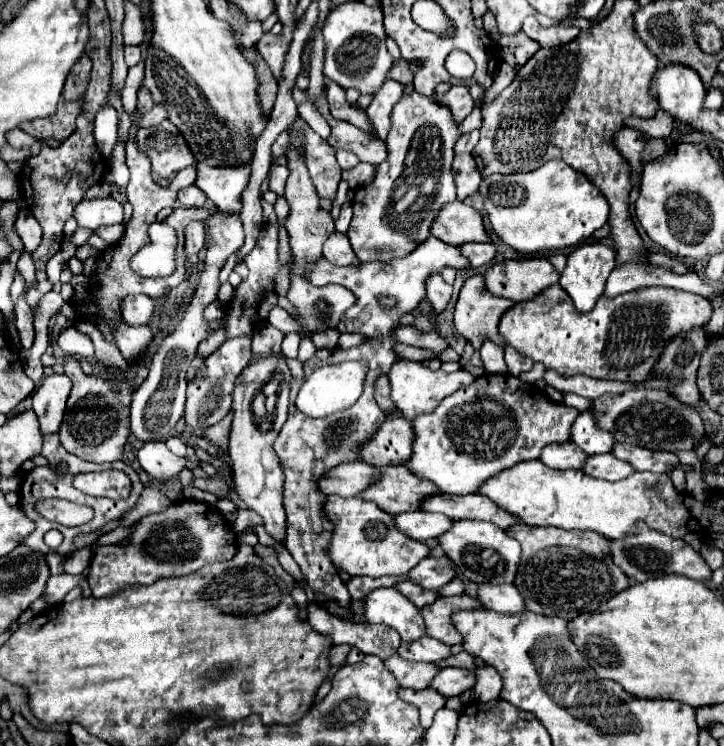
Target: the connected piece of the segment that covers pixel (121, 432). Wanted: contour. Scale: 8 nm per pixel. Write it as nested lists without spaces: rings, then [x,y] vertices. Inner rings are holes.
[[[67,358],[63,368],[73,382],[73,390],[67,400],[65,418],[59,430],[63,446],[67,448],[67,452],[83,456],[83,460],[95,464],[119,460],[123,456],[123,448],[129,436],[129,404],[131,404],[133,382],[129,378],[127,380],[111,378],[109,384],[107,378],[87,376],[75,358]]]

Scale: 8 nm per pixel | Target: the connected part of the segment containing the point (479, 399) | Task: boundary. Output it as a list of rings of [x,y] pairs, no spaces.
[[[511,374],[479,376],[467,388],[461,388],[459,392],[441,400],[433,412],[415,416],[411,420],[415,440],[413,454],[405,466],[413,476],[433,482],[445,494],[473,494],[479,484],[483,484],[483,480],[499,474],[503,468],[511,468],[523,460],[539,458],[541,448],[547,444],[567,442],[575,416],[579,416],[579,410],[549,400],[541,388],[527,384],[521,378]]]

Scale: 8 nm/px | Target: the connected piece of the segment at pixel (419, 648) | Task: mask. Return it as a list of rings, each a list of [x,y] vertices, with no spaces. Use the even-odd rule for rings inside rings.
[[[423,636],[423,638],[413,640],[413,642],[401,642],[397,654],[401,658],[413,660],[413,662],[437,662],[437,660],[451,656],[451,650],[447,644],[441,644],[435,638]]]

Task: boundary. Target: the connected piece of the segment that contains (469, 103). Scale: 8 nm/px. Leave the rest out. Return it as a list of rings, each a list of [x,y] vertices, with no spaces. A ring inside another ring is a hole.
[[[451,86],[451,90],[447,94],[435,96],[435,98],[441,104],[447,104],[451,108],[451,112],[453,112],[457,122],[463,122],[471,114],[471,110],[475,106],[475,100],[471,98],[467,86]]]

